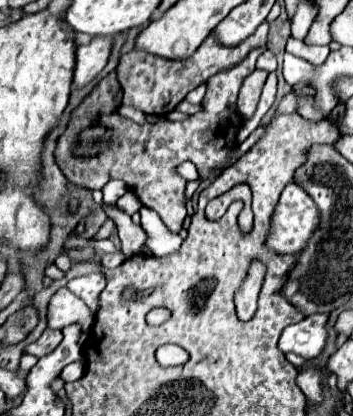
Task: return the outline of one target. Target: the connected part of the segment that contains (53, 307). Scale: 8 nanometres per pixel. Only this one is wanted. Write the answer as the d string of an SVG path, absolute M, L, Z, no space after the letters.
M66 287L58 289L48 305L48 327L62 329L70 323L80 323L83 332L89 332L94 323L82 299L72 295Z

